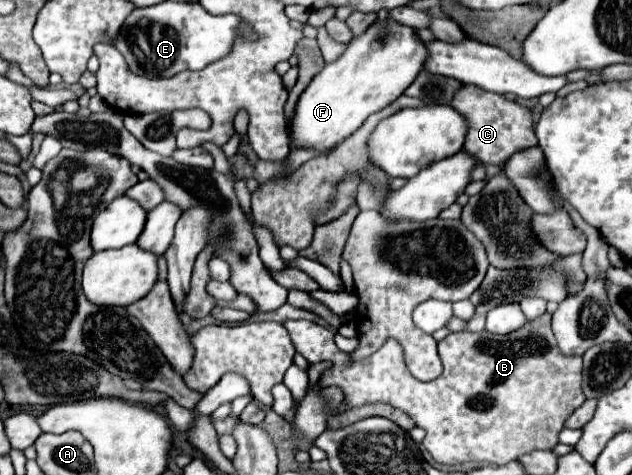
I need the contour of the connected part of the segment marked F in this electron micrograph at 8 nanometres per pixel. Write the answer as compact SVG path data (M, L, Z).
M385 20L379 24L369 26L359 38L353 38L347 44L347 50L335 60L325 64L325 68L311 80L311 84L301 94L295 114L291 116L291 122L287 124L287 136L297 148L313 148L313 150L329 150L349 138L361 124L367 120L367 116L383 110L387 104L391 104L397 96L403 94L403 90L415 80L415 76L423 68L423 58L427 58L427 50L423 50L423 42L415 36L415 30L409 26L401 26L397 22Z

